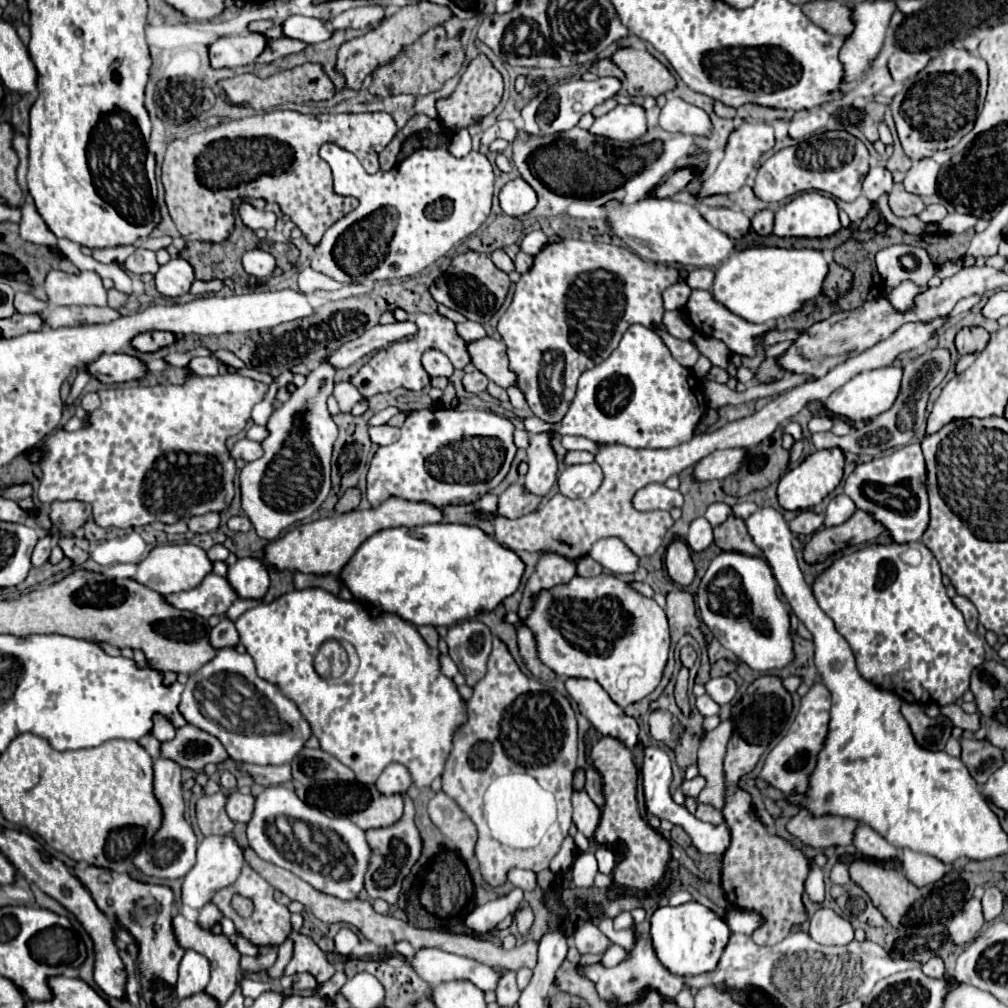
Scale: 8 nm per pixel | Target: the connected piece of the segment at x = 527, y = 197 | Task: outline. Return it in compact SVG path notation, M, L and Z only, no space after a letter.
M516 178L508 182L500 192L500 208L508 216L524 216L536 206L536 192L528 182L522 178Z

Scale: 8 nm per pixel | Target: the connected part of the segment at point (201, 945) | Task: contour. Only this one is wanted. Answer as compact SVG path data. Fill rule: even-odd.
M181 888L181 904L182 911L181 914L176 914L176 918L174 918L174 926L176 926L176 938L178 938L178 942L180 942L180 946L184 946L184 950L196 950L196 952L200 952L200 954L204 954L208 960L210 960L210 966L212 966L212 978L210 978L210 982L208 982L208 986L206 986L206 990L208 990L208 994L212 994L214 998L220 998L220 1004L226 1004L226 1000L232 996L232 992L236 990L236 986L238 986L238 970L240 970L240 952L234 948L234 944L230 942L230 938L228 936L224 936L224 934L212 934L210 930L206 930L206 928L202 928L200 924L197 922L197 916L200 910L196 910L196 908L190 908L190 906L186 906L184 902L182 902L182 888ZM187 912L187 914L192 913L192 922L190 920L186 920L182 914Z

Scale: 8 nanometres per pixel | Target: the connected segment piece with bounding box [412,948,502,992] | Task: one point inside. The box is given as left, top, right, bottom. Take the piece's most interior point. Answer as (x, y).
(436, 966)

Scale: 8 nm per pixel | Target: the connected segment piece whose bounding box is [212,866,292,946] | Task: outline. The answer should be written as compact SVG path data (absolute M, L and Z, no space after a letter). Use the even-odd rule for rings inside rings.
M244 866L240 878L238 878L232 886L226 886L224 890L216 892L216 896L212 898L212 902L220 908L220 912L222 912L226 918L230 918L230 920L236 924L236 930L238 930L244 938L248 938L252 944L256 944L256 946L264 946L264 944L268 944L268 946L280 946L280 944L288 938L288 934L292 932L290 912L288 912L286 906L278 904L272 894L274 894L274 888L272 888L258 872L254 872L250 866ZM234 894L246 896L246 898L250 898L250 900L254 902L254 912L252 912L250 918L238 916L236 910L230 906L230 898L232 898Z

